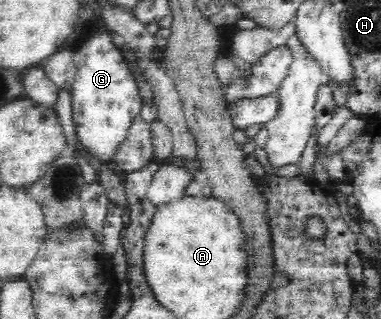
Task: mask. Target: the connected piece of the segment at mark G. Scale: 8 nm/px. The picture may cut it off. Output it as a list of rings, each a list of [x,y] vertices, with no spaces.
[[[95,32],[74,51],[77,65],[72,87],[73,124],[79,144],[101,162],[111,162],[114,148],[125,138],[127,129],[142,108],[141,83],[131,70],[129,59],[117,48],[107,32]]]

